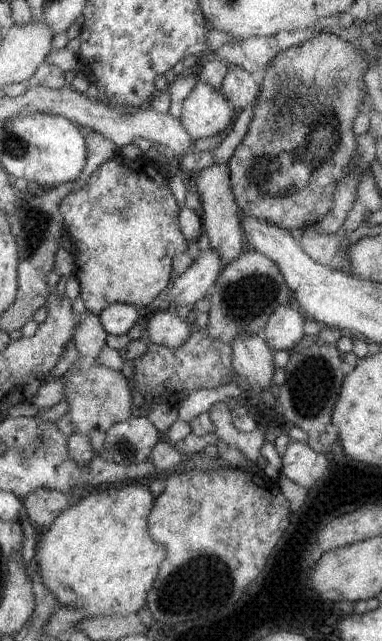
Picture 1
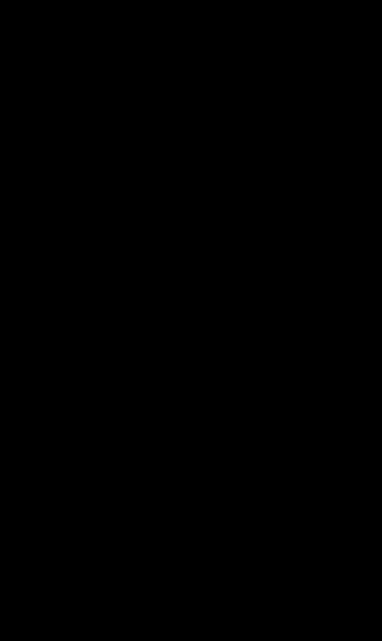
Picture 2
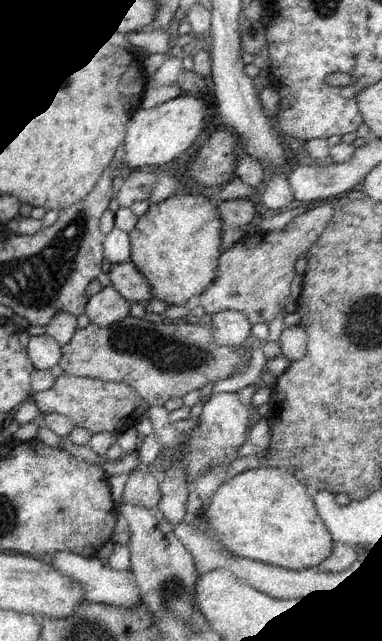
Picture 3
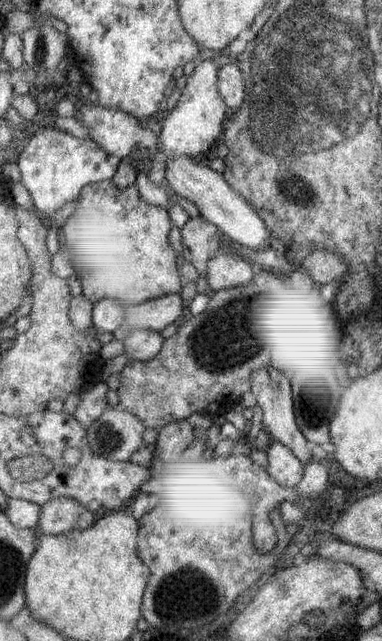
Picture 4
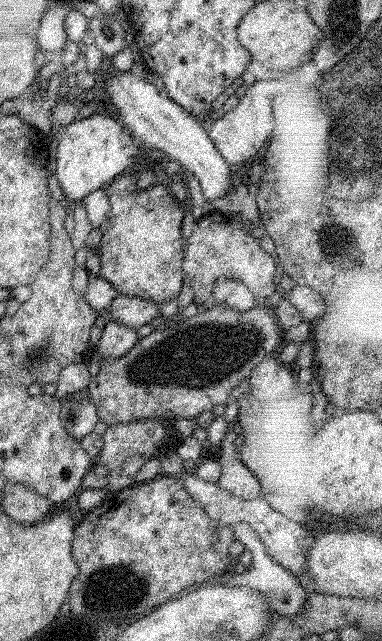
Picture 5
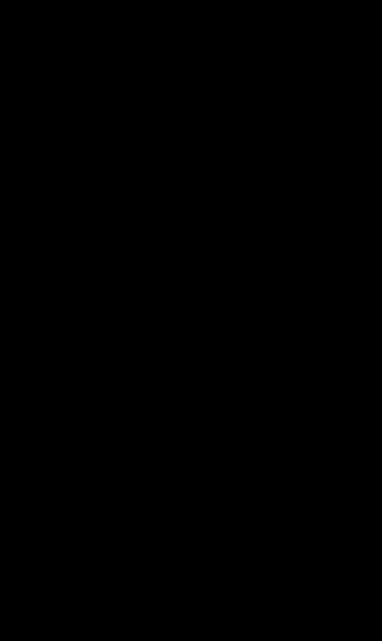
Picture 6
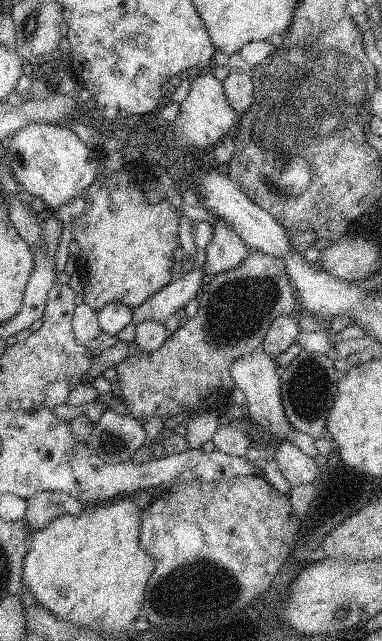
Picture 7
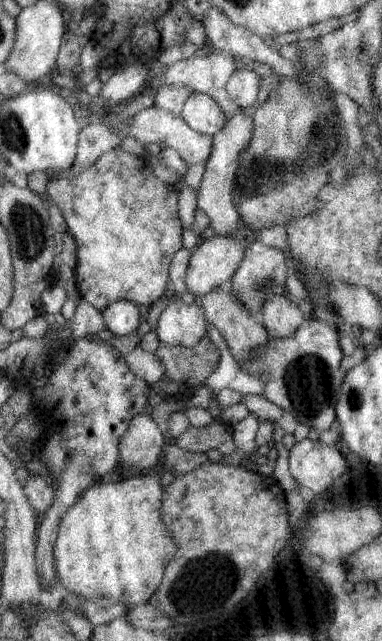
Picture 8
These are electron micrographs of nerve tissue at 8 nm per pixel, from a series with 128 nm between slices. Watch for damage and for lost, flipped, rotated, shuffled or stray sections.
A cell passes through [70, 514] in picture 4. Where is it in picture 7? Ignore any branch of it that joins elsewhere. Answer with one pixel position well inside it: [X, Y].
[43, 507]

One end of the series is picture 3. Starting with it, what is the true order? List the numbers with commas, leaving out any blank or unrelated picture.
3, 5, 4, 7, 1, 8

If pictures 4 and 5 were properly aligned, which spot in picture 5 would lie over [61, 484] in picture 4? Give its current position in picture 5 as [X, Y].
[26, 455]

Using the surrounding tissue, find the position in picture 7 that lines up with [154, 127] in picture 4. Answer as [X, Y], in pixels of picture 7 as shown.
[156, 128]

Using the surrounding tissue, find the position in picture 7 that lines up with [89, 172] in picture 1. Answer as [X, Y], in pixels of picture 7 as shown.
[91, 175]

